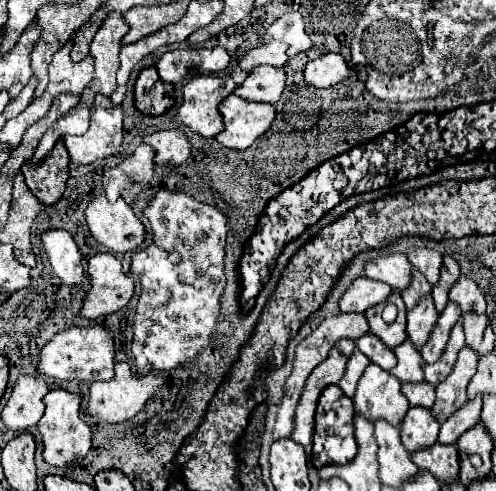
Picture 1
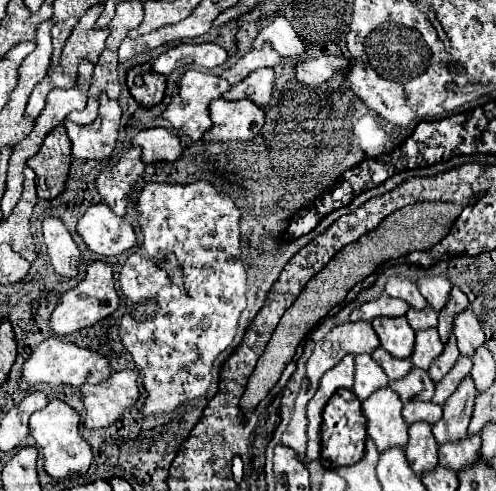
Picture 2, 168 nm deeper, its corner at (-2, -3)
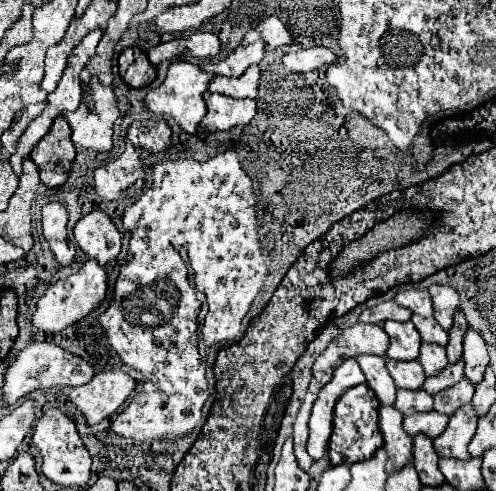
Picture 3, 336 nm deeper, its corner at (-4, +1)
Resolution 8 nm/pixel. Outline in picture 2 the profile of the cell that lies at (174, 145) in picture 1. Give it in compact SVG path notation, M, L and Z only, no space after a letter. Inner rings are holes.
M148 128L138 132L132 138L132 146L142 148L142 160L146 164L158 162L158 160L172 162L172 160L178 160L182 154L180 140L172 136L166 128Z

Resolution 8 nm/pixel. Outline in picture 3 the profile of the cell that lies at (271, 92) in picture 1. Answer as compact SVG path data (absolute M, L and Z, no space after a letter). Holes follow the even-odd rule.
M252 66L240 78L216 76L208 86L208 90L230 96L230 98L256 98L258 86L260 86L260 68Z

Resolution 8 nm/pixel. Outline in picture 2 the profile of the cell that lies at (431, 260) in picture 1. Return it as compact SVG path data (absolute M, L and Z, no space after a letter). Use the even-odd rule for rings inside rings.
M436 276L436 278L418 280L418 288L420 288L420 294L428 300L428 306L432 310L440 312L448 302L452 284L450 284L450 280L446 276Z

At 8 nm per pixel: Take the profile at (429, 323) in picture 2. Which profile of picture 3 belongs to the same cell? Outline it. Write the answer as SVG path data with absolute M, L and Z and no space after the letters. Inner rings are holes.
M412 314L412 322L424 342L436 342L440 346L448 344L448 332L444 332L444 328L436 324L436 318L422 318L422 316Z

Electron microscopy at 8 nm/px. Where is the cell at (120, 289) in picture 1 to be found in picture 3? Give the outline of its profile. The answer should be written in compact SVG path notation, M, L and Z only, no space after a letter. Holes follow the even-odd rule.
M88 260L82 264L78 274L72 274L66 280L60 280L46 290L46 294L36 304L32 324L44 332L60 332L60 330L80 322L82 318L86 318L92 310L96 310L102 304L102 300L106 298L106 292L108 292L106 268L100 266L96 260Z

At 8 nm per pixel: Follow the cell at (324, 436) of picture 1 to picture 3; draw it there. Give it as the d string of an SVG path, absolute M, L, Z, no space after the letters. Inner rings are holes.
M358 384L342 394L342 398L336 402L334 408L334 428L328 444L328 456L332 464L354 464L366 458L372 458L372 454L382 446L382 436L378 430L378 398L366 384Z

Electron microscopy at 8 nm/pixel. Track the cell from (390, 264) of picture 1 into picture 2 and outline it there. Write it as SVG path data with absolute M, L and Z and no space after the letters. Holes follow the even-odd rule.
M390 278L386 284L386 294L392 298L404 300L408 306L414 310L424 310L426 308L426 298L418 292L418 286L406 278Z

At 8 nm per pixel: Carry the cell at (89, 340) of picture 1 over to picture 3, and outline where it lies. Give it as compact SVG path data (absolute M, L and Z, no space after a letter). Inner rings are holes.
M48 340L32 342L28 348L24 348L16 356L16 360L6 370L6 376L4 376L4 400L8 404L14 404L16 400L30 394L32 390L54 388L54 386L60 386L60 388L62 386L72 386L72 374L84 374L86 378L92 378L94 368L86 360L62 350L54 342L48 342Z

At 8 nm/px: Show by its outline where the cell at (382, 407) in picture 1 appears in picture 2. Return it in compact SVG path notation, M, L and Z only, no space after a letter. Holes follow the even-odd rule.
M382 388L382 392L374 392L368 400L362 402L364 416L368 420L368 436L376 442L378 452L384 452L388 448L404 448L408 442L408 424L402 418L402 402L398 400L398 394L392 388Z

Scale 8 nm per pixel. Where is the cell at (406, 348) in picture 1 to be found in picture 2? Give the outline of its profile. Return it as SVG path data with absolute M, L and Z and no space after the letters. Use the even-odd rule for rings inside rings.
M418 368L410 370L410 376L406 380L394 380L390 382L390 388L400 396L400 400L406 404L408 400L422 400L430 402L434 396L434 384L428 378L428 372L422 372Z

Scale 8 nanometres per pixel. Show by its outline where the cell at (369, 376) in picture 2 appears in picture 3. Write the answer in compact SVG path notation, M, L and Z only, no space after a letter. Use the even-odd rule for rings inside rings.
M358 356L356 360L366 376L366 384L376 394L380 404L394 404L396 384L386 370L384 356Z

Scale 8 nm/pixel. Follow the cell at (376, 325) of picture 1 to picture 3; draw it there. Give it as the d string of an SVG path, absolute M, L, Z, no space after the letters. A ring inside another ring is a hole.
M386 320L382 326L386 334L390 336L390 348L386 352L388 358L394 358L394 360L416 360L418 358L420 334L416 332L410 320L408 322Z

